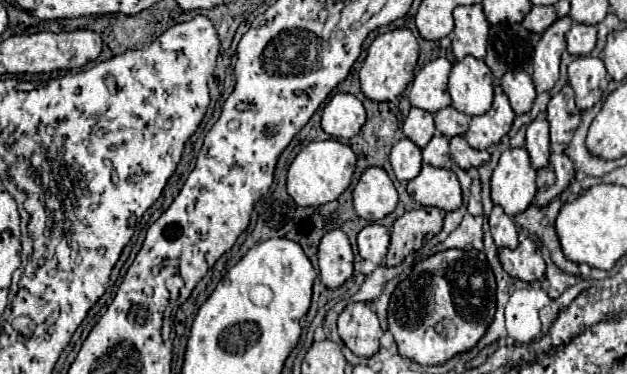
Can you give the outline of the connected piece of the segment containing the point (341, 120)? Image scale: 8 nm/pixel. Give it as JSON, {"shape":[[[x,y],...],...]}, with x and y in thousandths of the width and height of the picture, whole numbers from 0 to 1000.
{"shape":[[[536,251],[514,305],[514,348],[533,369],[561,369],[584,326],[577,273],[561,251]]]}

